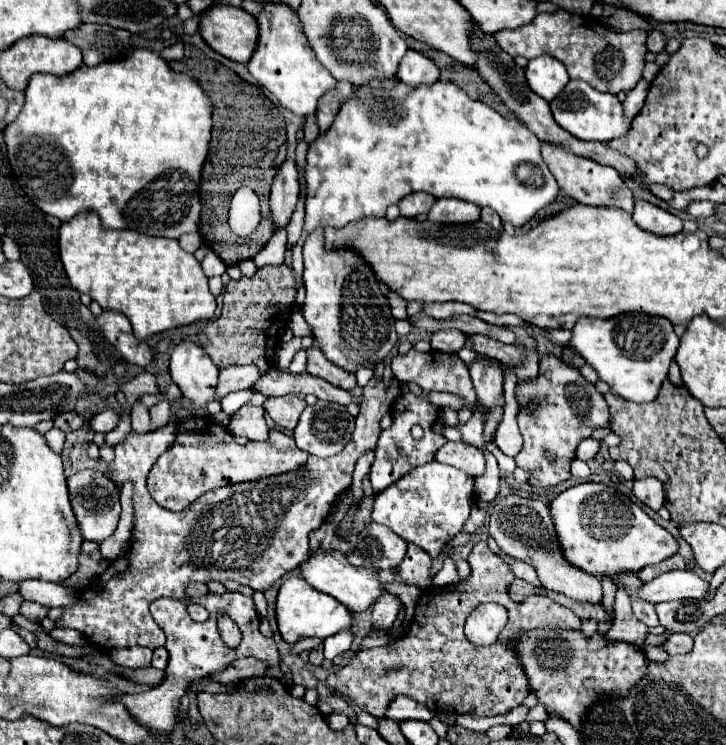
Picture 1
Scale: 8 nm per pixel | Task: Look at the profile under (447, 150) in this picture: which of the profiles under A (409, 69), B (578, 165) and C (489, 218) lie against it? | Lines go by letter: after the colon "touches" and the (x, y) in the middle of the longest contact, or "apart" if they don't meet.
A: touches (414, 87)
B: touches (549, 168)
C: touches (494, 211)

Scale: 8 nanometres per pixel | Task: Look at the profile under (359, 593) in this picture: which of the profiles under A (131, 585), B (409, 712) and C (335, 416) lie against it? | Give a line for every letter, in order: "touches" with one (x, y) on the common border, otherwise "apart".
A: touches (303, 561)
B: apart
C: apart

